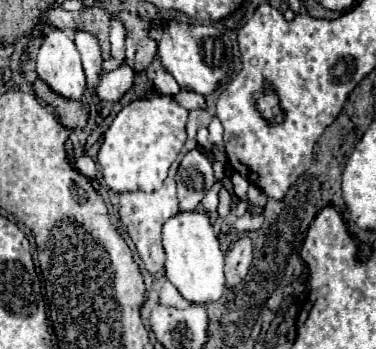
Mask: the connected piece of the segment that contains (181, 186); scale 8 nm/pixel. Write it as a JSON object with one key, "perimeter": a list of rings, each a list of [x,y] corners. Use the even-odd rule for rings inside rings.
{"perimeter":[[[198,148],[190,150],[180,162],[176,182],[180,212],[194,212],[214,184],[212,162]]]}

